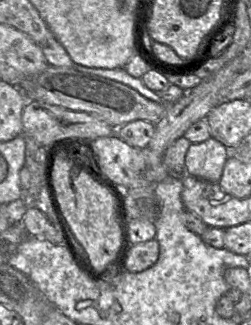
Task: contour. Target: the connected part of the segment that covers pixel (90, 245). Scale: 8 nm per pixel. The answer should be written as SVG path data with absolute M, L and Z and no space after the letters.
M64 152L59 153L54 160L52 181L72 241L82 247L94 274L98 278L107 276L117 266L123 249L123 236L115 216L113 195L76 167Z

